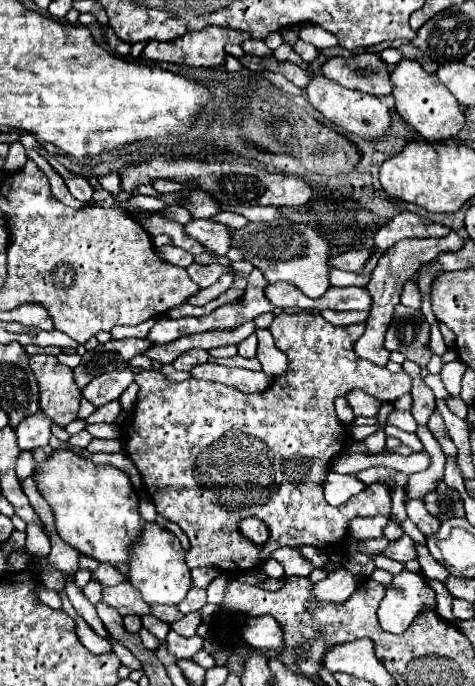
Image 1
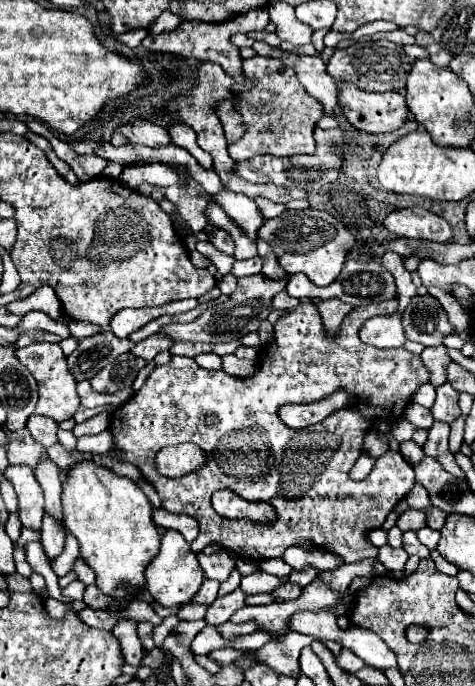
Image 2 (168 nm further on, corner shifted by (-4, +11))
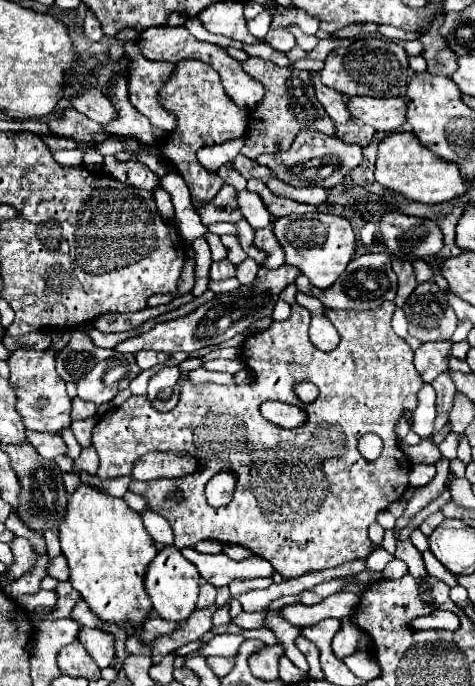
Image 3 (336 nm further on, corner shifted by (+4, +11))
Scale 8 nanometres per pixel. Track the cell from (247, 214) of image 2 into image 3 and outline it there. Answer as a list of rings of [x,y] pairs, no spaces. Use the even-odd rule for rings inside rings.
[[[240,191],[236,195],[236,203],[238,209],[242,213],[242,217],[254,227],[254,229],[264,229],[270,225],[270,213],[268,209],[264,209],[264,203],[260,203],[260,197],[256,197],[256,193],[248,193],[248,191]]]

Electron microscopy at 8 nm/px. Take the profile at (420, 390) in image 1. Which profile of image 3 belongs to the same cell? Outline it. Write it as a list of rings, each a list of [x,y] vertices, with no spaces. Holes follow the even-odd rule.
[[[436,341],[436,343],[424,343],[414,353],[416,371],[426,383],[432,383],[438,377],[438,373],[446,371],[450,347],[452,347],[452,341]]]

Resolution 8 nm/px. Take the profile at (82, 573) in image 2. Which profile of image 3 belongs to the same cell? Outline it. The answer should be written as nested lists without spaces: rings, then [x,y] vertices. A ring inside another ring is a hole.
[[[62,555],[50,561],[50,567],[48,567],[48,575],[56,577],[58,581],[69,580],[70,575],[69,575],[68,563],[66,563],[66,559],[64,559]]]

